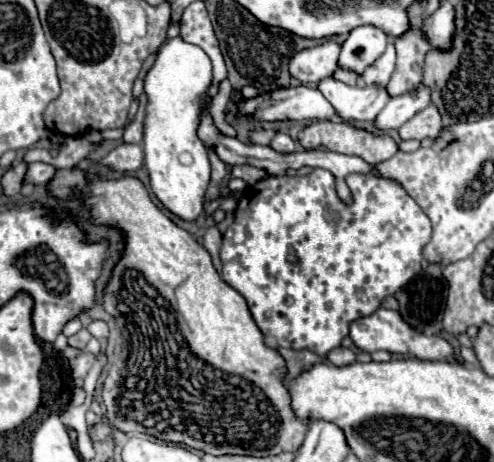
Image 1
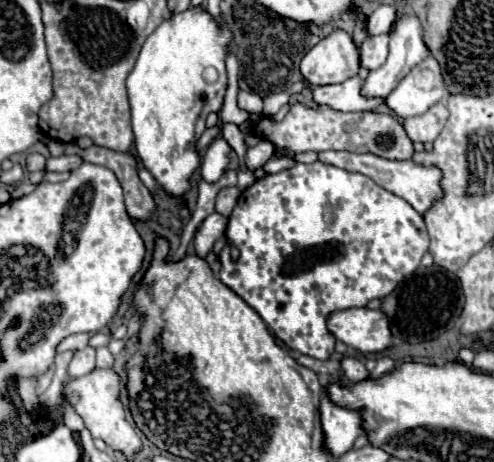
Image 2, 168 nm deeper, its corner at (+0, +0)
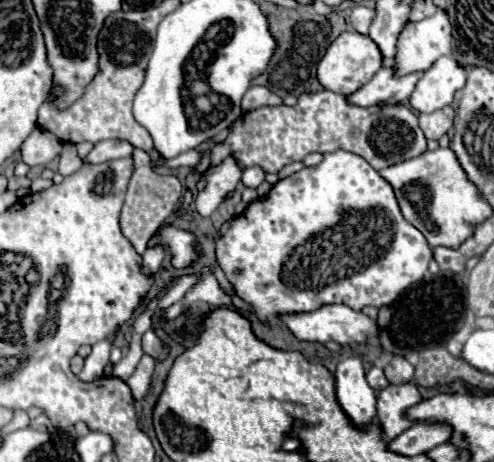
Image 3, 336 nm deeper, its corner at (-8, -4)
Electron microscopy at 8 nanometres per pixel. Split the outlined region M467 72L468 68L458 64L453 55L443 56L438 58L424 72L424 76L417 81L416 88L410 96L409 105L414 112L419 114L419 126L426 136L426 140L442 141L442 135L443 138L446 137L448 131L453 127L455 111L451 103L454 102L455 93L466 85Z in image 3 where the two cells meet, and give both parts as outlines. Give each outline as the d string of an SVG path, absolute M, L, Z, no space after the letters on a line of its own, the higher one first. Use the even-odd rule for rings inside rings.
M453 55L438 58L417 81L409 99L411 109L417 114L432 113L451 105L455 93L466 85L467 72Z
M451 105L432 111L432 113L419 114L419 126L426 136L426 140L442 141L446 137L448 131L453 127L455 111Z

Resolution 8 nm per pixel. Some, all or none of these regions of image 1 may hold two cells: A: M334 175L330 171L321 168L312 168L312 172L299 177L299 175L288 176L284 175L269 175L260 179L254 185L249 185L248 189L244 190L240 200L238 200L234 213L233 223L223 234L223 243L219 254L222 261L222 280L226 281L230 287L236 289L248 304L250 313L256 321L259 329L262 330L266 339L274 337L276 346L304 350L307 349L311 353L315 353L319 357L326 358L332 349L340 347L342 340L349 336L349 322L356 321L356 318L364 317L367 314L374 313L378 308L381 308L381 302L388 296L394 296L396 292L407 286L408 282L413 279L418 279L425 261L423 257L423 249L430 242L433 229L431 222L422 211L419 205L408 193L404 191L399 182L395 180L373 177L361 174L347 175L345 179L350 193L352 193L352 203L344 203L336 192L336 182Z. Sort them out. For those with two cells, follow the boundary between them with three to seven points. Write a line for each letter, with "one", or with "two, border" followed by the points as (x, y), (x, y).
A: one

